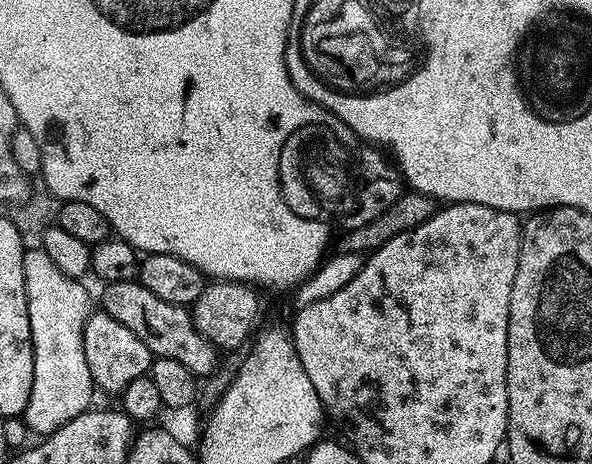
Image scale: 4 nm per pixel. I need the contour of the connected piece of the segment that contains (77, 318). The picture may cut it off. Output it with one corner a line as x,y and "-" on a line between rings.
41,247
24,248
23,270
31,342
35,348
33,391
29,395
25,422
38,435
50,435
69,423
69,419
92,408
93,386
85,363
83,332
93,306
86,287
82,285
84,282
57,267

